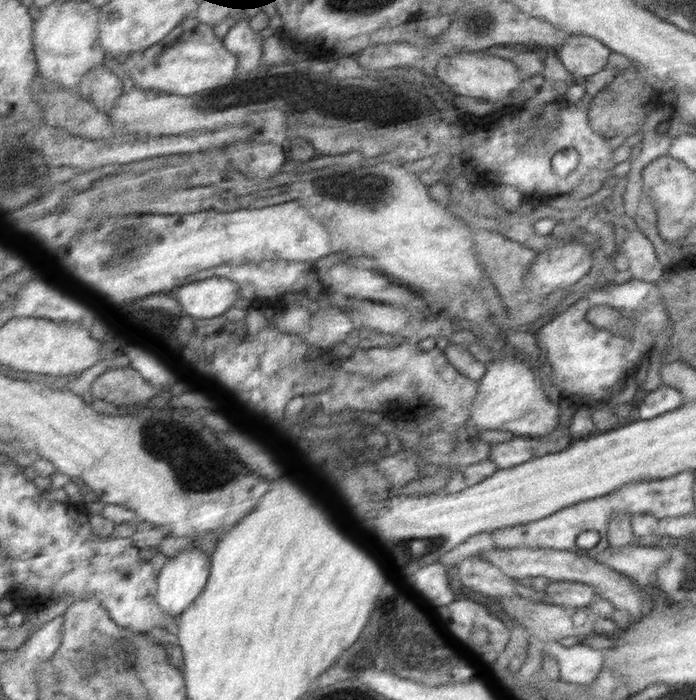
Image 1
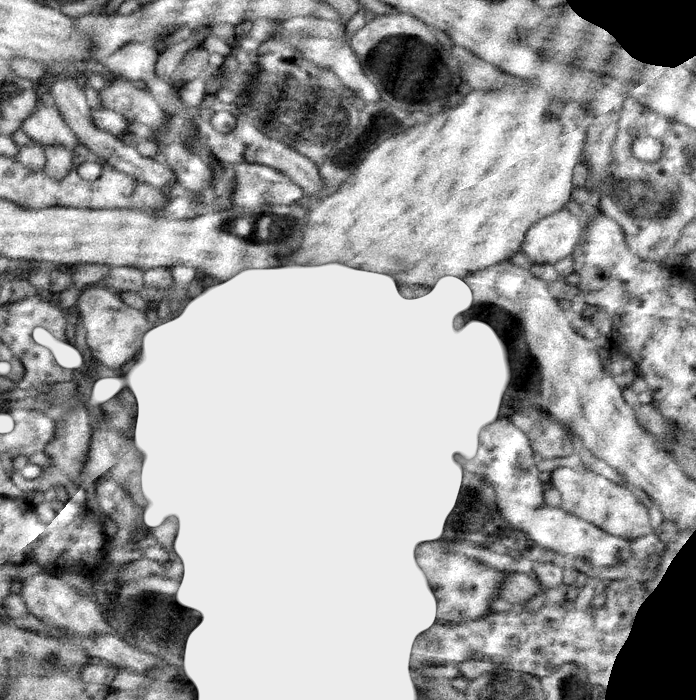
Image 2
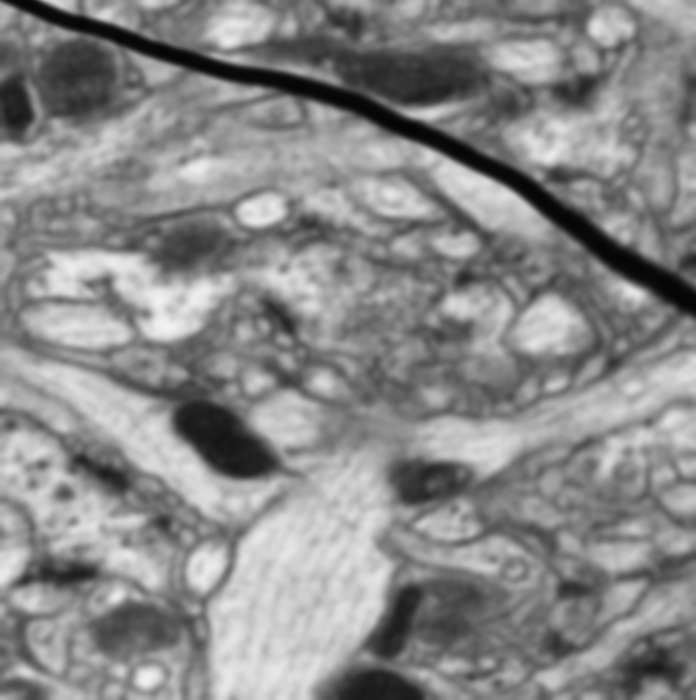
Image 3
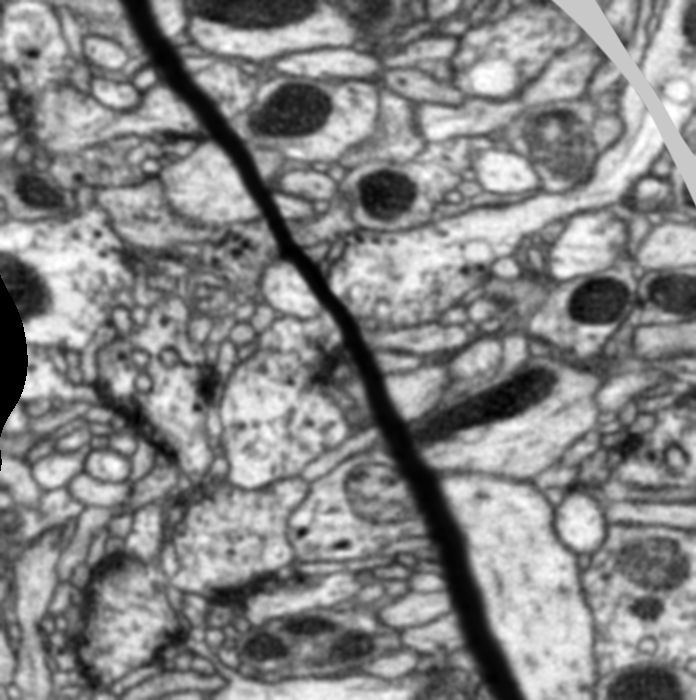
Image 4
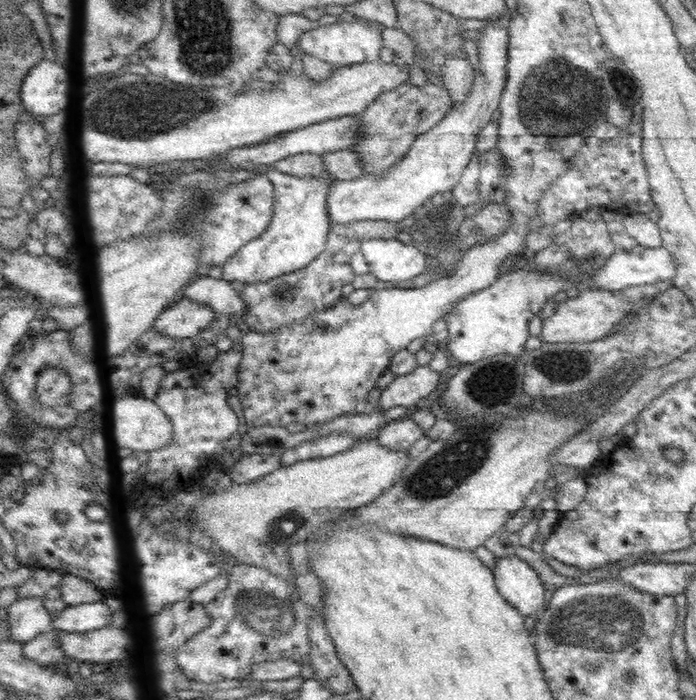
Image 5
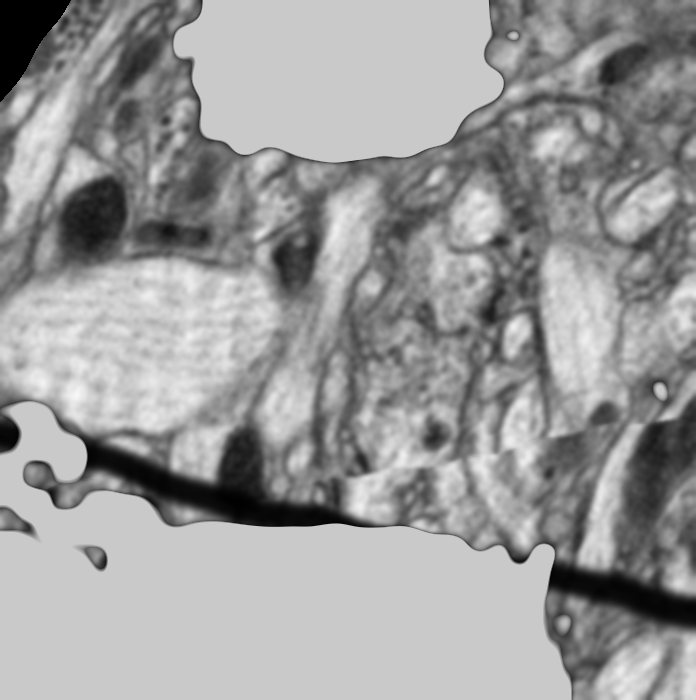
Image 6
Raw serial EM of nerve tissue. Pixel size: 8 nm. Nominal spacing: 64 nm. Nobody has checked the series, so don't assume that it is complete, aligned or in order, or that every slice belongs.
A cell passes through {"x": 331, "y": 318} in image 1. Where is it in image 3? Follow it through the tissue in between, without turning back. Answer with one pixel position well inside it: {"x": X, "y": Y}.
{"x": 410, "y": 246}

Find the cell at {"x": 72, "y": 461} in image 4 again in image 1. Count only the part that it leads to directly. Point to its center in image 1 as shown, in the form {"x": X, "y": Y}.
{"x": 641, "y": 564}

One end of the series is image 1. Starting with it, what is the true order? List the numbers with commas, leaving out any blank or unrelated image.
1, 2, 3, 6, 5, 4

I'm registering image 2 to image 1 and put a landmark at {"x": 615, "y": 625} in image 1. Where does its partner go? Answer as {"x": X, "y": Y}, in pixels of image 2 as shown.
{"x": 91, "y": 83}

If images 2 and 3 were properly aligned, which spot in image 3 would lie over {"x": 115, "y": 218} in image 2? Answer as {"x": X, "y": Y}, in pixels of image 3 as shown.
{"x": 587, "y": 433}

